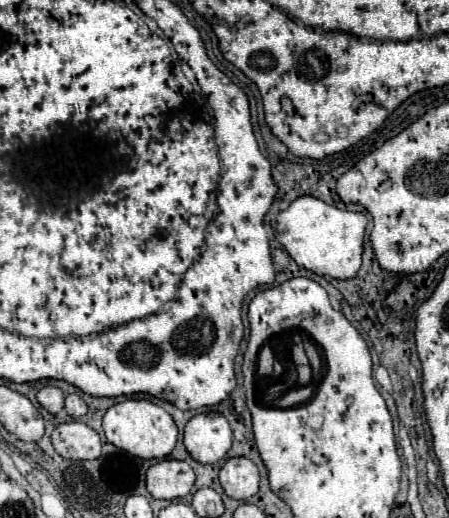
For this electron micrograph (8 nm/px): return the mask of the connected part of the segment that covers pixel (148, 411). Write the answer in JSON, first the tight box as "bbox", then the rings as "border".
{"bbox":[103,399,177,459],"border":[[[127,399],[107,409],[103,415],[103,431],[111,445],[141,459],[165,459],[177,443],[177,425],[171,415],[163,407],[145,399]]]}

